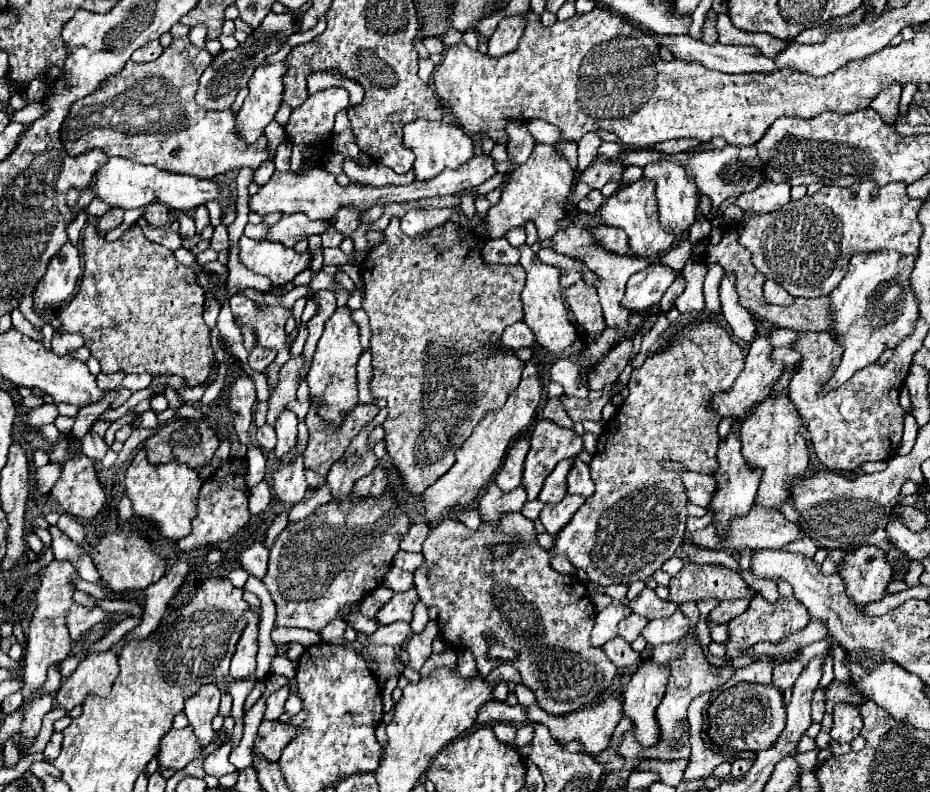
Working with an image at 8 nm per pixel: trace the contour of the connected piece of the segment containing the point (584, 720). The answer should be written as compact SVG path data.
M614 697L594 705L594 707L588 707L588 709L582 709L582 711L576 711L576 713L570 713L570 715L562 715L562 717L556 717L556 715L548 715L546 711L542 711L538 705L530 705L528 707L528 721L530 723L540 723L540 725L546 725L552 739L558 743L558 745L566 745L570 741L580 741L582 747L584 747L584 753L588 753L590 757L596 757L596 753L604 751L610 743L610 737L614 733L614 727L618 725L618 721L622 719L622 705L620 701L616 701Z

